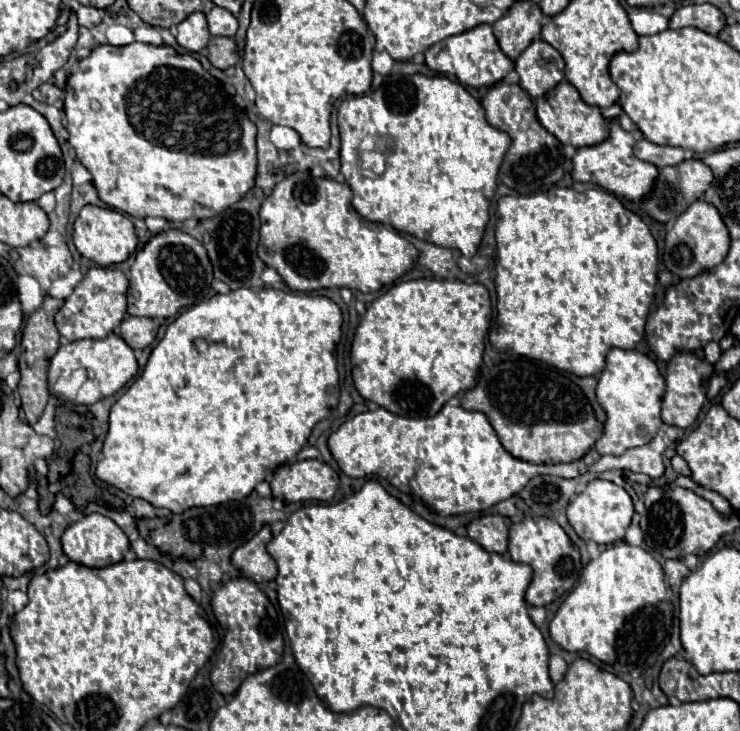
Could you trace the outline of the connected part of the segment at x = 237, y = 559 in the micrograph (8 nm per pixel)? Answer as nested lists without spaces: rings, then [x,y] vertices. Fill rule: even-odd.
[[[264,526],[252,540],[236,548],[232,554],[232,564],[254,582],[274,580],[278,574],[274,558],[266,552],[266,544],[270,542],[270,526]]]

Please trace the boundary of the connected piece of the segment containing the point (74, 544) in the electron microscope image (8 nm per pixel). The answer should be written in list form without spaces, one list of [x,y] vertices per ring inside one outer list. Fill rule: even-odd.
[[[90,514],[66,528],[62,536],[62,548],[70,560],[90,568],[102,568],[120,562],[124,558],[124,552],[130,548],[130,542],[128,536],[110,518],[102,514]]]

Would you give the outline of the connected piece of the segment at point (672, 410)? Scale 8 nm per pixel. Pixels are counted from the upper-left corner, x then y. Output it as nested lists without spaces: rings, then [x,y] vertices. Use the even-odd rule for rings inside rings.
[[[678,352],[670,358],[666,368],[666,394],[662,400],[662,420],[666,424],[688,428],[696,422],[696,416],[700,408],[706,404],[708,386],[704,384],[704,378],[710,380],[714,374],[714,364],[710,364],[704,358],[698,358],[694,352]],[[694,380],[694,382],[692,382]]]

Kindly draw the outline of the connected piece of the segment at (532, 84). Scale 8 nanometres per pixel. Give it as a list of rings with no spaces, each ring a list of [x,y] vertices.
[[[534,40],[516,60],[516,72],[520,74],[520,86],[532,96],[532,98],[540,98],[544,96],[548,90],[552,90],[562,78],[564,78],[564,58],[560,56],[560,52],[556,48],[552,48],[548,42],[544,40]]]

